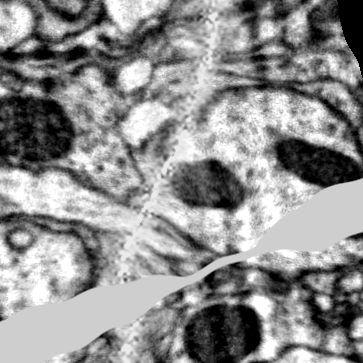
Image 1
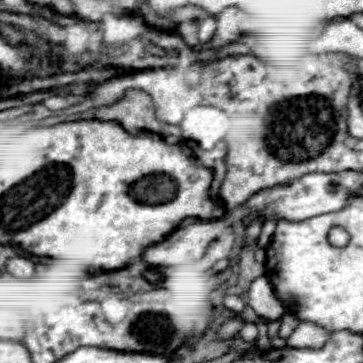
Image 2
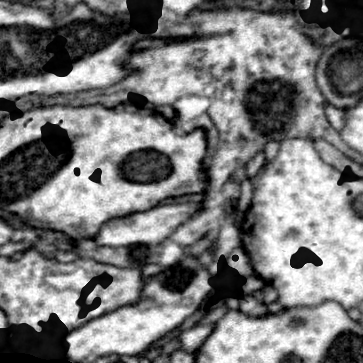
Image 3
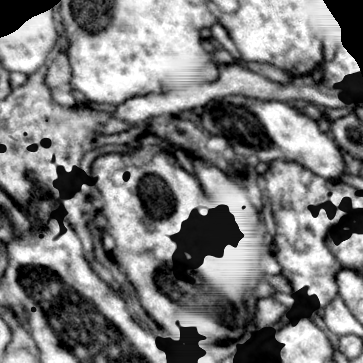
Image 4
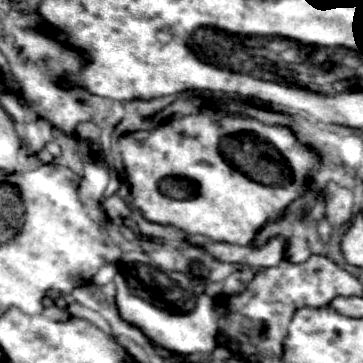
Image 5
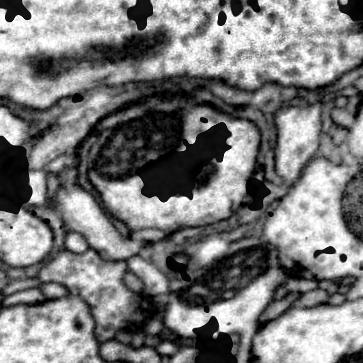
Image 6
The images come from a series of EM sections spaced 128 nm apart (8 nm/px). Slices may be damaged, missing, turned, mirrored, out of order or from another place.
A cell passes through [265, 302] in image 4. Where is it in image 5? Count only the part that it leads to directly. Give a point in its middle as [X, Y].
[339, 200]

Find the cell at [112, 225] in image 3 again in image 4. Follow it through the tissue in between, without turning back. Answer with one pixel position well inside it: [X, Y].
[217, 185]

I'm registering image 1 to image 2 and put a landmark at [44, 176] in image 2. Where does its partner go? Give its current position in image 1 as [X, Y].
[293, 142]

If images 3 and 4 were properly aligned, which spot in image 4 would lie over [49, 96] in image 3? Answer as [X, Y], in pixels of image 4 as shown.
[143, 323]

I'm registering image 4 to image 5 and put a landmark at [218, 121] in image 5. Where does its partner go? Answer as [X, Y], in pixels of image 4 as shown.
[113, 255]

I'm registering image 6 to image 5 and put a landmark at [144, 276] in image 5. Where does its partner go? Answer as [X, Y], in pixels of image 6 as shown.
[232, 271]

